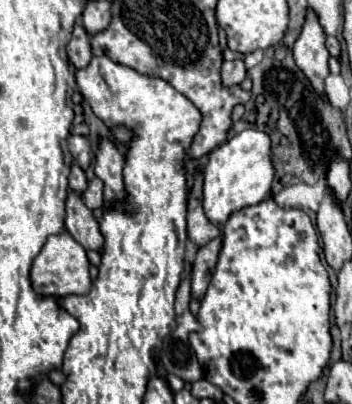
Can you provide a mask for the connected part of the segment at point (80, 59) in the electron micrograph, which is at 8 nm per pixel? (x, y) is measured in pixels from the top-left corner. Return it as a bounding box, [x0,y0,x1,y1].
[66,22,92,68]

